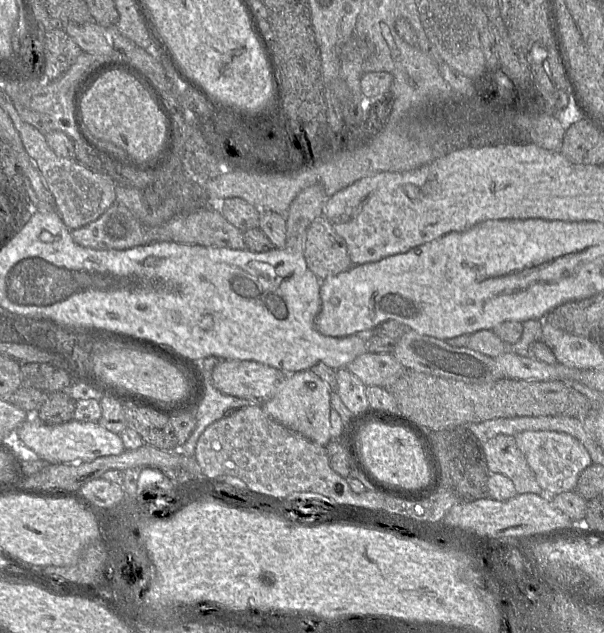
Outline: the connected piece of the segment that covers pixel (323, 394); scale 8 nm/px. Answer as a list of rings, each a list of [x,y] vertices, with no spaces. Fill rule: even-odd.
[[[310,370],[284,374],[284,380],[275,395],[261,404],[265,412],[284,427],[293,430],[320,446],[331,441],[330,397],[328,384]]]

